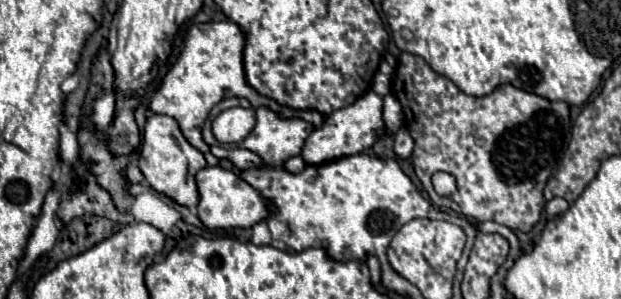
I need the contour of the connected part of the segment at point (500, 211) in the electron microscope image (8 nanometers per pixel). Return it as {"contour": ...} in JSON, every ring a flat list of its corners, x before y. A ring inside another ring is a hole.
{"contour":[[403,52,393,76,393,96,403,106,405,128,411,130,415,140,413,150,413,168,417,178,423,182,427,194,437,206,447,206,459,214,473,218,475,222,495,220,503,226,515,230,531,230,539,218,545,204,543,188,559,162,559,156,565,148,565,138,571,128,569,104,551,102,543,96,529,94,511,84,495,88,489,96,467,96,461,92,449,78,435,74,427,62,419,56],[435,172,447,172,457,180,457,192,451,196,439,196,433,188,431,176]]}

